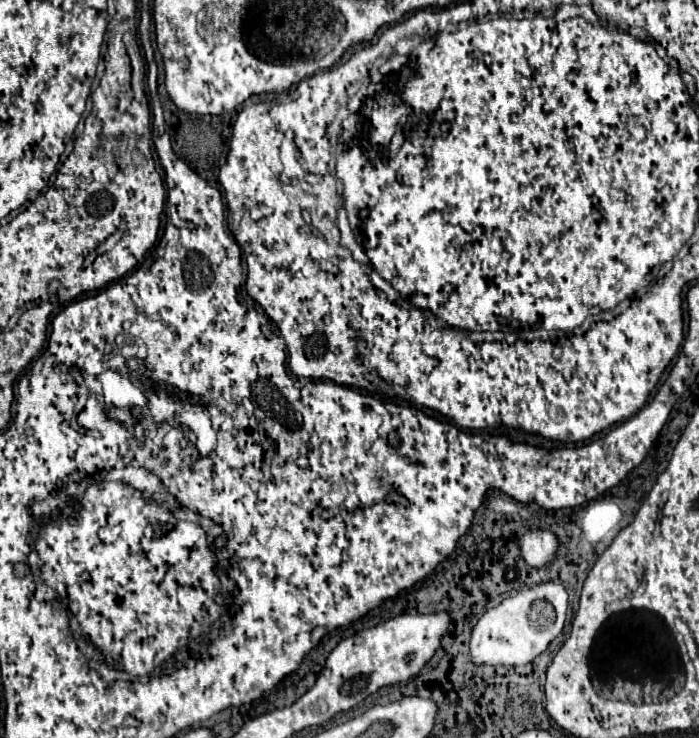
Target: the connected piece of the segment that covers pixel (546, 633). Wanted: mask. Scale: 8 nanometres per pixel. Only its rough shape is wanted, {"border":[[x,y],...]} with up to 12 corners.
{"border":[[541,583],[473,627],[471,657],[525,665],[565,625],[569,595]]}

